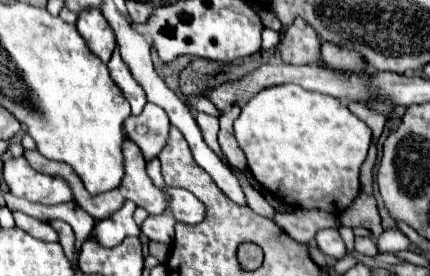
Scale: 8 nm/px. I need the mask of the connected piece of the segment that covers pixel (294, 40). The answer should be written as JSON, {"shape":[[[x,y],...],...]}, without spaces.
{"shape":[[[296,18],[294,24],[284,30],[284,38],[276,46],[276,50],[286,64],[302,66],[320,62],[320,40],[316,36],[316,30],[302,18]]]}

